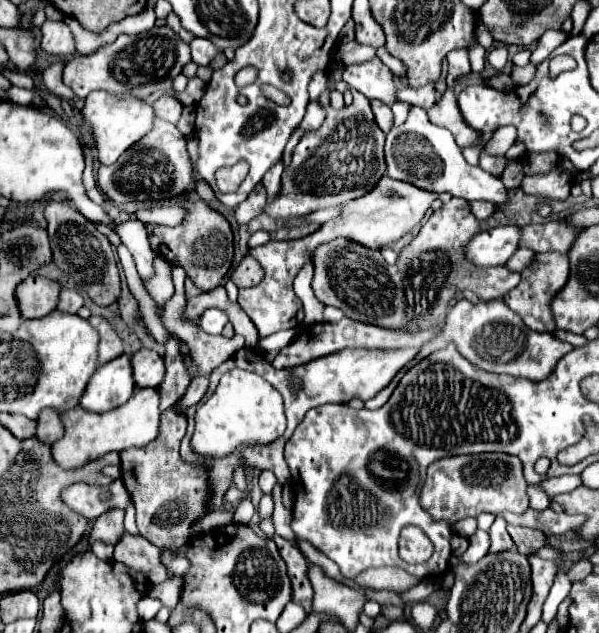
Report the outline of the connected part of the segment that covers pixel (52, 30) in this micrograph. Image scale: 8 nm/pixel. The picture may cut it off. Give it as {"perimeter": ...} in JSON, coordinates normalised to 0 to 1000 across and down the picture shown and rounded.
{"perimeter":[[[75,33],[67,43],[67,81],[77,87],[120,87],[120,52],[114,52],[114,43],[107,33]]]}

